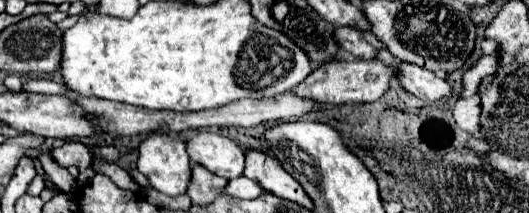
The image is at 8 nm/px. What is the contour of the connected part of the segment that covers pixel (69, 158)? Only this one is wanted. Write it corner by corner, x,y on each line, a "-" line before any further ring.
79,140
77,142
67,142
67,144
63,144
63,146
59,146
59,148
53,148
51,150
51,156
53,156
53,160
61,166
61,168
69,168
69,166
77,166
79,168
79,172
81,172
81,178
85,180
85,182
89,182
93,176
95,176
95,172
91,170
91,152
89,152
89,148
85,146
85,144
81,144

